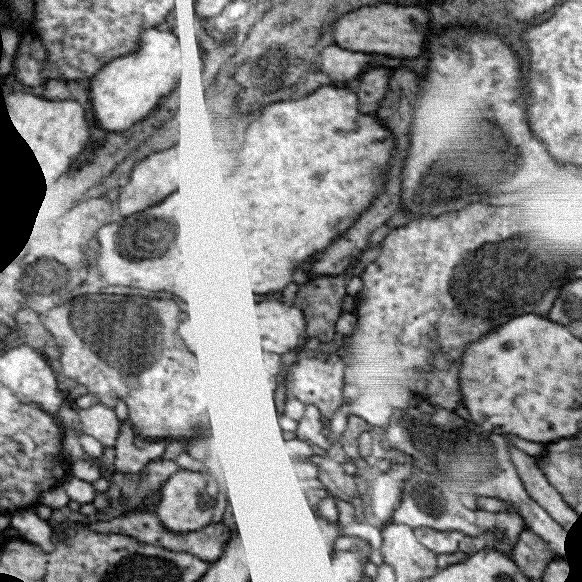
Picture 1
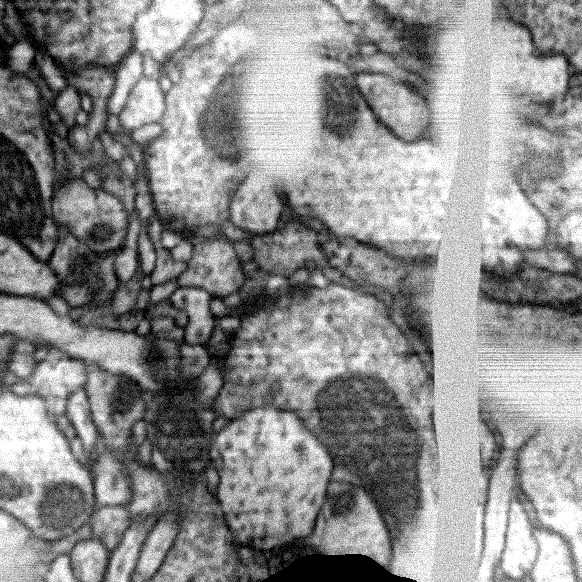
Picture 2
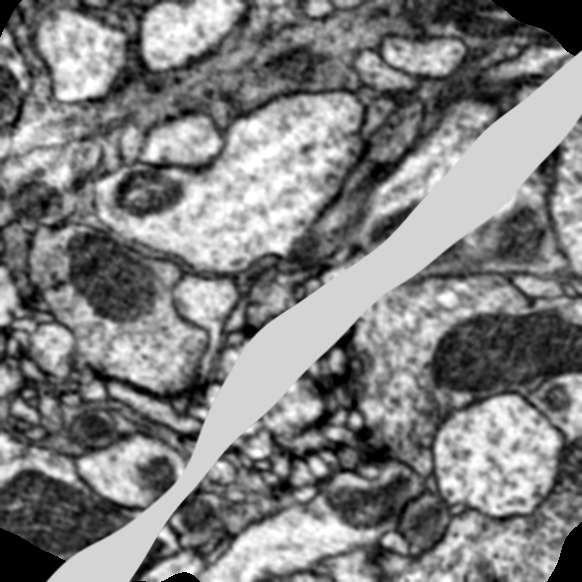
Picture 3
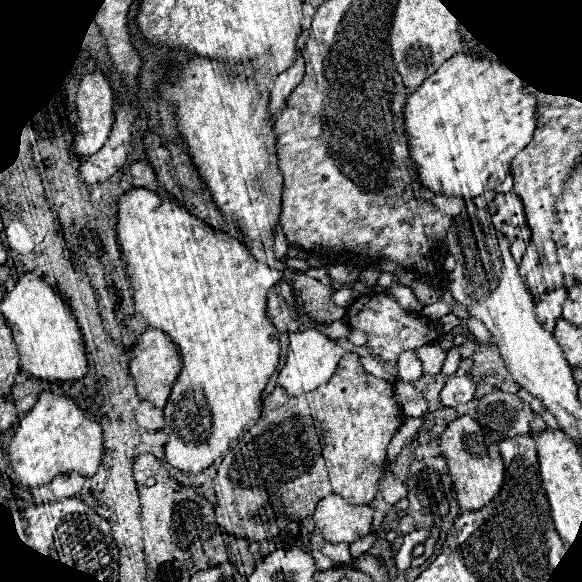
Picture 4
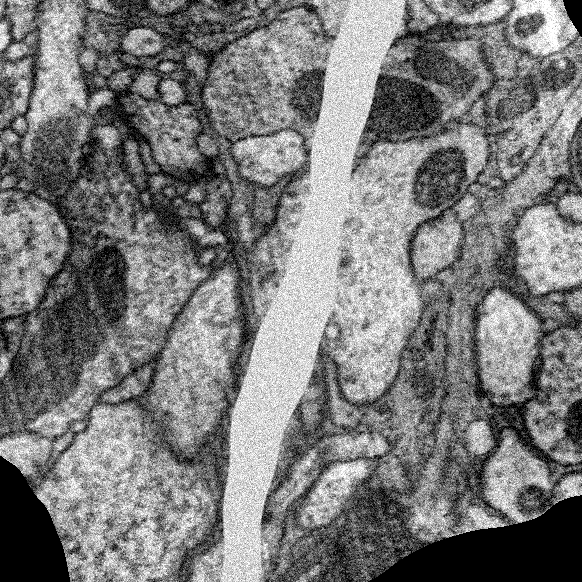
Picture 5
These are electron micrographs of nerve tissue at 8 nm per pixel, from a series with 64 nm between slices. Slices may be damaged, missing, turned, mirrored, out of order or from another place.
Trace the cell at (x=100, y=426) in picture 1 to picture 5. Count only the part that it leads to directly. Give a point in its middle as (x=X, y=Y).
(x=335, y=6)

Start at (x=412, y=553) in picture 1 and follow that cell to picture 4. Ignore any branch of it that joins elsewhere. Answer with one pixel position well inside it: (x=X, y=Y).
(x=576, y=344)

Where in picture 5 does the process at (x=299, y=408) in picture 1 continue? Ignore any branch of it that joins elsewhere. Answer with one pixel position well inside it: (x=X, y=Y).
(x=171, y=93)

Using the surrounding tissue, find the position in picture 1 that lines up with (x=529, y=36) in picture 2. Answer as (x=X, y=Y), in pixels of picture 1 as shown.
(x=121, y=60)

